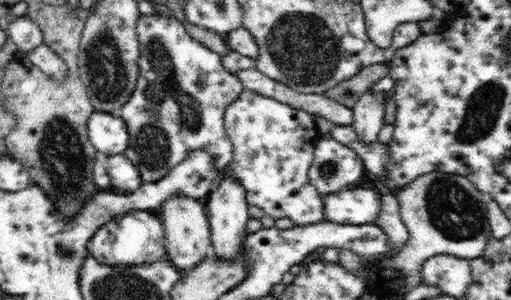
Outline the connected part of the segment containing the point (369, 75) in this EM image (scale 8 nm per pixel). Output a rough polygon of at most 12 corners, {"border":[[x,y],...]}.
{"border":[[388,63],[366,66],[324,95],[353,108],[372,84],[388,76]]}

